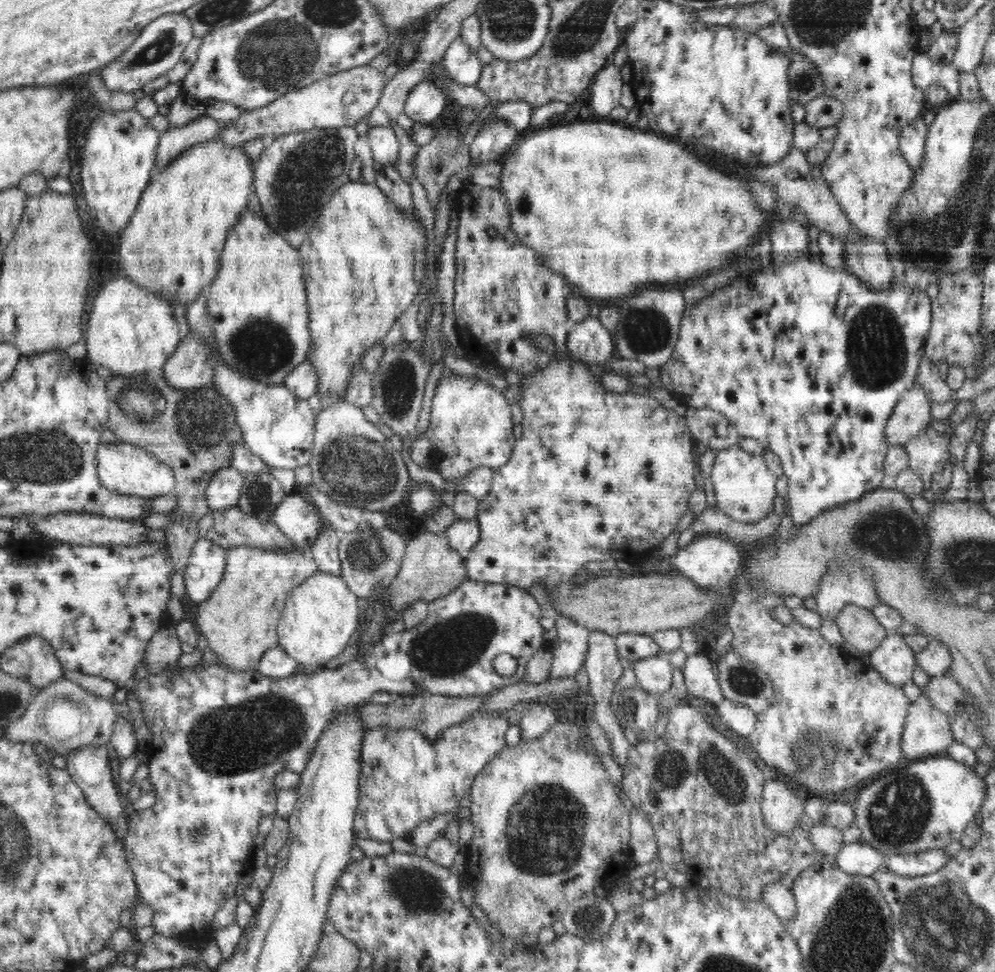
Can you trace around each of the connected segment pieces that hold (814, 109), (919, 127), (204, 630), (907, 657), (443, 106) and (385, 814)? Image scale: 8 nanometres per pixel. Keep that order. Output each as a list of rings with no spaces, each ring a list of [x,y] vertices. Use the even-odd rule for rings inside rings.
[[[820,95],[808,101],[805,123],[818,130],[824,127],[836,127],[844,118],[842,102],[828,95]]]
[[[921,117],[914,120],[901,133],[900,149],[902,155],[906,163],[914,170],[920,167],[920,162],[925,156],[928,130],[928,126],[926,126]]]
[[[246,545],[226,549],[226,568],[221,584],[207,602],[199,605],[196,614],[199,633],[207,638],[208,646],[217,655],[218,664],[240,671],[256,669],[264,652],[279,644],[277,629],[288,596],[296,586],[300,586],[308,576],[318,571],[318,564],[310,555],[306,555],[306,551],[308,550],[304,550],[304,547],[294,547],[286,551]]]
[[[892,631],[888,632],[887,638],[879,645],[874,652],[868,654],[871,659],[871,667],[876,669],[888,684],[903,686],[908,680],[912,679],[912,674],[916,668],[916,654],[904,642],[904,636]]]
[[[434,80],[420,81],[408,94],[404,113],[414,123],[438,125],[449,106],[446,92]]]
[[[478,712],[468,722],[450,726],[434,738],[412,728],[392,730],[386,726],[366,730],[360,748],[360,798],[353,828],[355,836],[390,843],[396,838],[406,839],[420,823],[452,812],[462,797],[470,795],[476,775],[507,744],[506,732],[510,726],[505,715]]]

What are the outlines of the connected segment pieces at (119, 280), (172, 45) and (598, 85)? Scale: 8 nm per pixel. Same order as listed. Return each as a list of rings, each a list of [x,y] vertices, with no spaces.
[[[121,272],[114,280],[110,279],[94,298],[89,315],[88,329],[83,340],[87,352],[86,360],[92,366],[109,368],[115,375],[142,374],[152,369],[161,369],[181,342],[172,307],[166,299],[140,287]]]
[[[183,12],[159,16],[143,28],[126,52],[114,58],[97,73],[104,79],[110,91],[122,91],[133,95],[134,90],[142,89],[146,82],[166,75],[168,70],[174,68],[180,62],[182,52],[192,38],[194,35],[191,22]]]
[[[611,61],[595,74],[588,91],[588,102],[598,119],[604,120],[612,109],[620,105],[624,85],[621,68]]]

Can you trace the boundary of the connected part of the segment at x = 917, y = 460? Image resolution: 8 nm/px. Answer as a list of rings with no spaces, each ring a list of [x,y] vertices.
[[[928,425],[905,444],[909,469],[922,482],[933,482],[932,474],[942,472],[944,464],[950,459],[950,439],[948,435],[941,434],[932,425]]]

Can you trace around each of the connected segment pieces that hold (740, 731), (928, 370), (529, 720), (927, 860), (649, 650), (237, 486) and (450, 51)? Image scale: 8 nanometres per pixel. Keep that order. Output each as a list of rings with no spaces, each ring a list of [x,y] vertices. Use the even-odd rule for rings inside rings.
[[[723,698],[715,707],[726,727],[739,735],[743,742],[746,742],[746,739],[755,730],[757,714],[752,709],[748,709],[748,706],[734,703],[728,698]]]
[[[922,355],[916,375],[916,383],[924,388],[926,397],[930,397],[932,403],[942,404],[953,397],[953,391],[946,381],[940,377],[937,367],[938,365],[934,365],[928,355]]]
[[[532,702],[519,724],[520,740],[536,740],[556,723],[554,710],[544,702]]]
[[[943,849],[921,853],[892,855],[885,859],[885,867],[899,876],[926,876],[938,872],[951,857]]]
[[[628,632],[628,634],[618,634],[614,640],[618,655],[632,663],[663,653],[650,635]]]
[[[222,467],[213,472],[205,488],[210,510],[224,510],[239,504],[243,476],[234,467]]]
[[[456,37],[446,49],[442,65],[447,74],[462,85],[474,85],[481,77],[483,64],[462,37]]]

